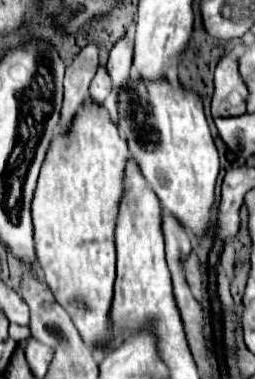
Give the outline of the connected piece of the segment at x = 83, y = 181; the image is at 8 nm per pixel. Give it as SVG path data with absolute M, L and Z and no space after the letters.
M88 97L82 109L74 115L68 129L56 135L50 141L46 151L38 183L32 197L32 225L34 225L34 243L36 257L40 261L46 283L50 285L56 301L72 317L82 341L92 345L102 353L110 351L114 345L114 331L110 325L110 301L112 287L116 277L116 247L114 247L114 229L118 221L118 207L124 193L124 169L128 163L126 141L118 135L118 129L104 105L98 105Z

